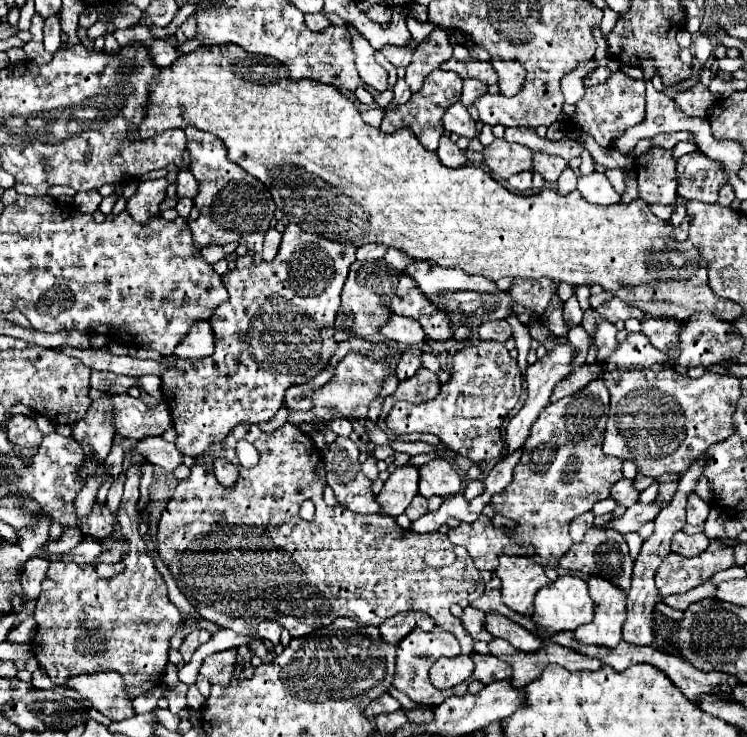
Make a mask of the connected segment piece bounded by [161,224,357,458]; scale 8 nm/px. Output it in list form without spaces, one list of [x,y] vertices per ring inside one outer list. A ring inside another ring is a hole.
[[[289,224],[283,232],[283,242],[277,256],[271,262],[255,262],[251,254],[237,260],[237,268],[223,276],[223,284],[229,292],[229,300],[221,304],[213,318],[211,328],[215,332],[215,352],[199,360],[161,358],[165,372],[161,374],[163,400],[171,412],[177,430],[175,446],[191,456],[201,456],[211,444],[221,442],[241,422],[267,422],[283,406],[285,390],[297,380],[307,382],[303,366],[327,366],[329,358],[337,350],[335,342],[335,314],[341,304],[341,290],[347,280],[349,266],[355,258],[357,246],[331,242],[327,238],[303,232],[297,224]]]

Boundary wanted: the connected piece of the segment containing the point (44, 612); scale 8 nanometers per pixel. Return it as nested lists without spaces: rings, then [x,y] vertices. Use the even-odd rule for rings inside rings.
[[[131,464],[117,510],[121,534],[131,546],[125,556],[125,572],[103,580],[91,564],[57,560],[50,563],[43,580],[43,592],[35,608],[37,632],[31,646],[37,662],[57,686],[79,674],[117,672],[123,676],[127,696],[133,700],[155,688],[165,672],[169,638],[183,626],[183,620],[167,596],[165,580],[155,570],[145,540],[139,536],[139,480],[141,464]]]

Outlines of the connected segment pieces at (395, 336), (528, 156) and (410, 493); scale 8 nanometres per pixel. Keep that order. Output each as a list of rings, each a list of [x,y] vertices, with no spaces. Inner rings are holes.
[[[391,314],[389,320],[379,328],[379,332],[393,342],[405,344],[405,346],[417,346],[425,340],[423,328],[419,326],[419,322],[415,322],[413,318],[405,318],[405,316],[397,316]]]
[[[497,138],[491,146],[483,150],[483,156],[485,156],[487,168],[491,168],[491,172],[497,178],[507,180],[517,172],[533,170],[535,150],[521,144],[509,144],[503,138]]]
[[[401,466],[397,468],[385,482],[383,490],[377,494],[377,502],[381,506],[381,514],[397,518],[405,512],[405,508],[411,504],[411,500],[417,494],[417,480],[419,472],[413,466]]]

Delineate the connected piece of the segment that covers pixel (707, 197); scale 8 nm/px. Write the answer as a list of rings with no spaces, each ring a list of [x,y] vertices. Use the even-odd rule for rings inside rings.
[[[701,152],[681,156],[677,160],[677,176],[679,196],[705,204],[715,204],[721,186],[727,184],[723,166],[719,166],[719,162],[711,162],[711,158]]]

